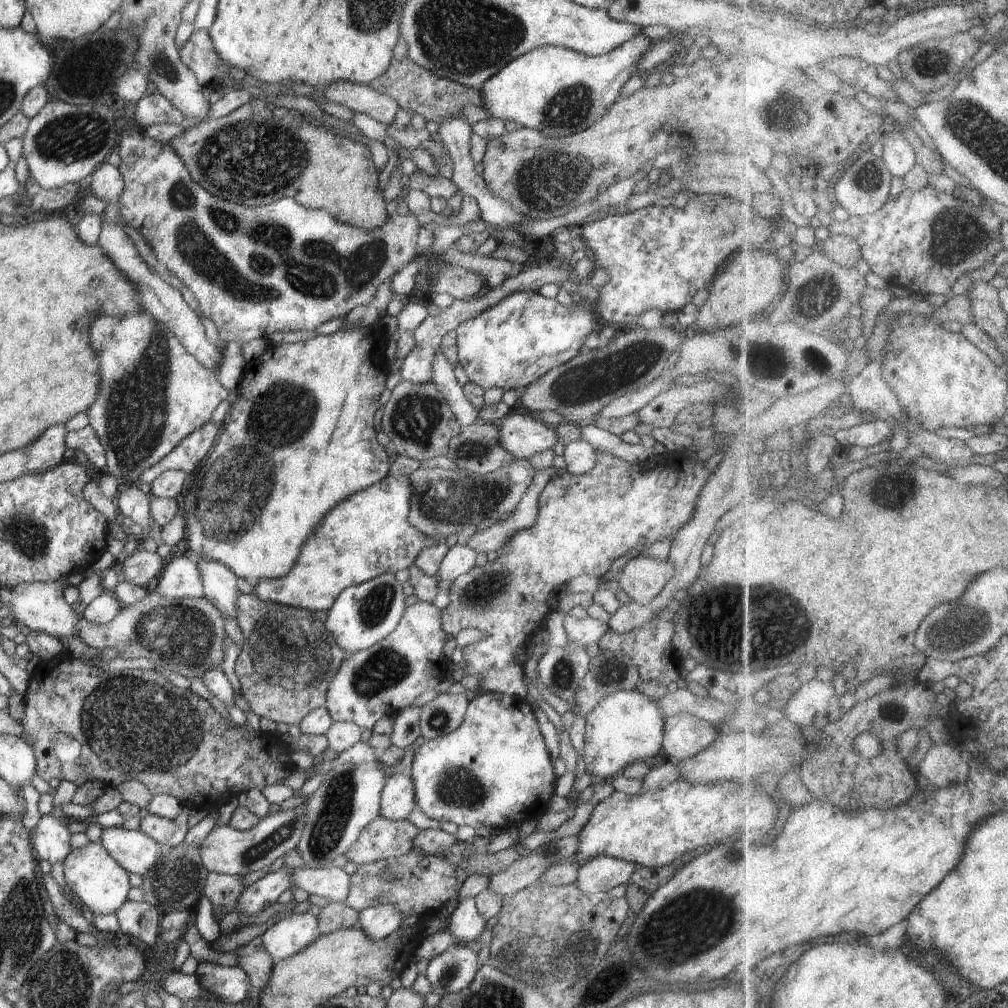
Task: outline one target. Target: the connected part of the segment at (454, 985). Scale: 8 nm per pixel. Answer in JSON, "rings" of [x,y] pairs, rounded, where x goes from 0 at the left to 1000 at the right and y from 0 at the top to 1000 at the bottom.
{"rings":[[[454,936],[446,944],[431,949],[425,960],[423,970],[429,983],[437,989],[458,983],[466,977],[474,963],[474,945],[462,937]]]}

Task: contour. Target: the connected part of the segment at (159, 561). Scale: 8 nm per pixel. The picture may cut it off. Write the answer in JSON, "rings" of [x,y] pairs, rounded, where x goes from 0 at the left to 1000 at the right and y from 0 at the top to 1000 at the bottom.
{"rings":[[[140,543],[136,544],[131,552],[118,555],[121,560],[119,572],[131,580],[149,584],[158,574],[165,557],[155,548],[151,550]]]}

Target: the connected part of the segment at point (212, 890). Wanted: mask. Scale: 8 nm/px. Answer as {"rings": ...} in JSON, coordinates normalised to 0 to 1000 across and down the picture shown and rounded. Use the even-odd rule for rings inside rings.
{"rings":[[[213,866],[206,867],[205,873],[203,874],[201,887],[203,891],[206,891],[206,894],[211,898],[212,907],[214,902],[220,902],[219,909],[221,910],[223,907],[233,903],[236,891],[243,881],[243,877],[240,876],[242,869],[243,868],[214,868]]]}

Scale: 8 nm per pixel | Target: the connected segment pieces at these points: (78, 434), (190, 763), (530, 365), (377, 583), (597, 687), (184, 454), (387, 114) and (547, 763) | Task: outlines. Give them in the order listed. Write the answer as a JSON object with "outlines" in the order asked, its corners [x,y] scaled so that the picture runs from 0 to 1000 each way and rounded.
{"outlines":[[[[89,422],[80,427],[69,429],[64,436],[66,444],[79,446],[87,453],[88,460],[92,460],[100,466],[102,470],[106,470],[106,455],[103,444],[94,431],[93,425]]],[[[84,653],[71,655],[62,655],[58,657],[58,661],[54,663],[54,657],[41,656],[31,668],[28,684],[25,688],[25,697],[22,707],[22,714],[18,716],[22,719],[26,731],[25,736],[35,745],[36,752],[36,767],[40,773],[49,775],[52,772],[57,772],[60,775],[68,775],[79,781],[88,775],[98,775],[105,781],[115,782],[120,777],[125,775],[137,775],[147,784],[150,789],[170,789],[175,793],[181,794],[185,801],[197,802],[204,804],[214,804],[220,801],[227,793],[236,792],[241,786],[246,787],[254,780],[260,784],[266,779],[281,778],[281,774],[290,768],[282,762],[282,754],[284,758],[288,756],[286,746],[283,746],[278,738],[278,733],[275,728],[267,726],[254,726],[248,720],[244,722],[234,719],[234,723],[228,722],[224,712],[210,702],[206,694],[196,691],[191,686],[177,683],[170,679],[165,672],[159,667],[150,665],[121,665],[117,671],[114,668],[105,668],[97,660],[90,660],[85,657]]],[[[533,289],[506,292],[452,325],[455,363],[460,365],[466,380],[480,387],[489,384],[499,389],[520,387],[542,369],[574,352],[584,332],[595,328],[589,302],[572,295],[569,304],[559,304]]],[[[382,568],[367,576],[343,583],[331,597],[329,603],[324,608],[322,623],[332,632],[332,638],[336,643],[347,648],[353,648],[371,641],[385,629],[388,629],[400,613],[404,605],[403,592],[400,587],[400,579],[393,575],[391,569]]],[[[596,646],[593,651],[586,653],[583,668],[578,672],[565,705],[581,712],[601,690],[610,686],[631,684],[634,678],[634,662],[629,659],[627,653],[614,646]]],[[[206,419],[185,433],[169,450],[154,462],[147,464],[139,474],[140,479],[150,480],[159,470],[167,466],[192,471],[200,457],[208,449],[220,426],[219,421]]],[[[336,80],[321,88],[322,98],[345,105],[383,125],[392,123],[397,105],[390,96],[378,93],[366,84]]],[[[482,686],[465,695],[459,718],[452,725],[437,730],[435,733],[423,735],[420,740],[417,740],[415,746],[411,748],[409,761],[405,764],[404,768],[412,781],[412,798],[423,810],[436,815],[448,815],[454,818],[454,820],[467,818],[470,822],[475,822],[480,819],[486,819],[490,823],[502,823],[509,820],[514,821],[526,813],[533,814],[536,810],[545,805],[546,793],[551,788],[553,778],[552,770],[550,770],[549,756],[550,754],[548,754],[544,747],[544,742],[542,742],[527,699],[521,693],[516,693],[515,691]]]]}

